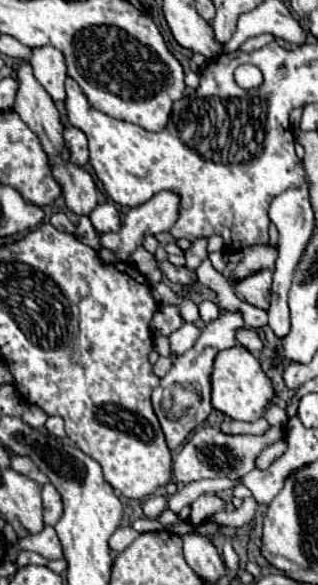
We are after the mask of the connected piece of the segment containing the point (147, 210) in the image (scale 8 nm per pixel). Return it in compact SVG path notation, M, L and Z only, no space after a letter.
M160 192L150 198L144 206L132 208L118 232L102 234L102 248L116 254L118 260L126 262L136 248L142 246L144 236L168 232L176 222L178 198L176 194Z

